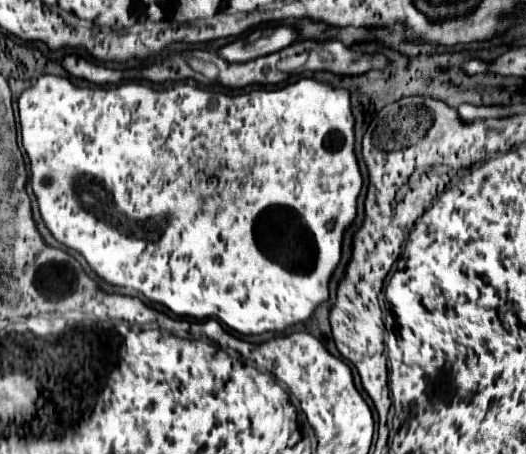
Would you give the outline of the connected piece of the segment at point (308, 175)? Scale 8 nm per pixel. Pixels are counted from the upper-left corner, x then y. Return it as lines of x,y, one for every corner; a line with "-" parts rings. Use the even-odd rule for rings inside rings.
40,75
18,97
18,113
22,145
28,155
28,181
38,201
42,223
58,243
86,259
96,279
114,287
134,289
148,301
160,303
176,315
188,315
198,321
218,317
218,321
242,335
284,331
292,325
304,323
312,317
314,309
330,297
328,283
342,259
344,231
356,221
358,197
364,183
358,161
354,159
354,115
350,107
350,93
328,83
308,81
314,79
300,79
270,91
256,89
250,93
233,95
210,89
208,91
186,81
160,91
144,83
120,83
116,87
76,87
66,77

